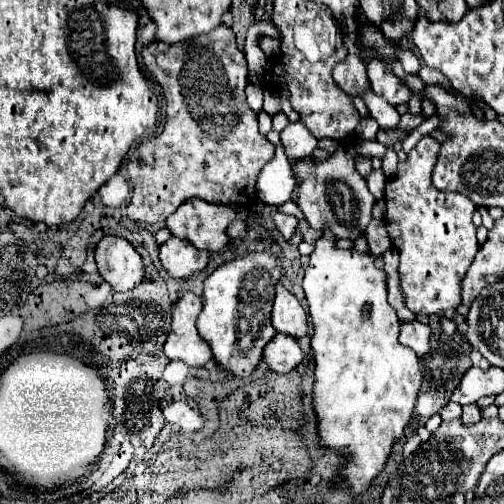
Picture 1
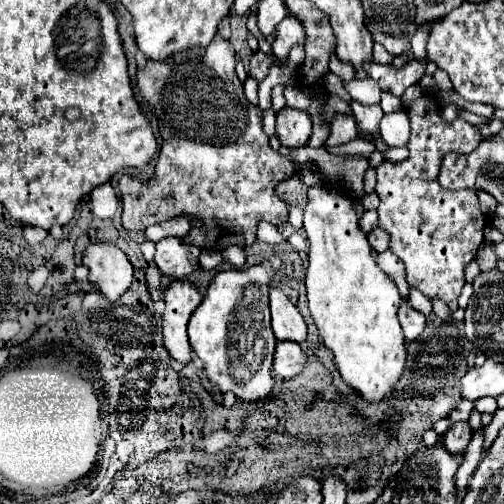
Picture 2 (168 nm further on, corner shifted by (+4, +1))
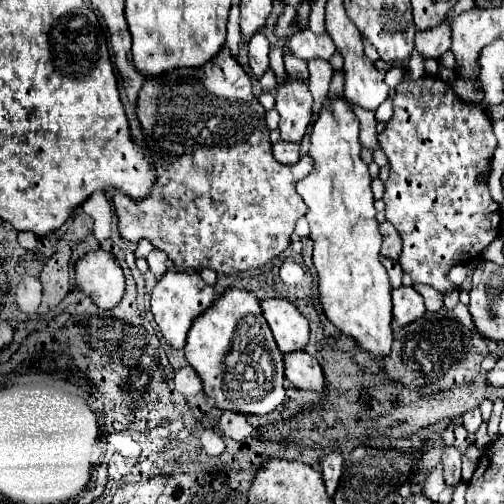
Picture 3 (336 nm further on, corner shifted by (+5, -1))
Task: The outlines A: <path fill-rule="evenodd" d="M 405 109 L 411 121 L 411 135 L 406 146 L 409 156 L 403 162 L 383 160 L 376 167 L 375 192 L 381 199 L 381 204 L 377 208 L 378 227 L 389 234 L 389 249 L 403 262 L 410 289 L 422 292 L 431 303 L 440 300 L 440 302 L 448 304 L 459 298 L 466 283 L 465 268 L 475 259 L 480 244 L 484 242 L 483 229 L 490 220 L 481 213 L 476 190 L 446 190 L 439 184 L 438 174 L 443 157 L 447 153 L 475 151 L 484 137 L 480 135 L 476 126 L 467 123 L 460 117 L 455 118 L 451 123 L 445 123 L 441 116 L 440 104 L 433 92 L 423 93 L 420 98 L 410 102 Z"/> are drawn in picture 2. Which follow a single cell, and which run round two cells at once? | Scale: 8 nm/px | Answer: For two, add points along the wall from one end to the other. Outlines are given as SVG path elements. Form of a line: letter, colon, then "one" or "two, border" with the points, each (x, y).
A: one

